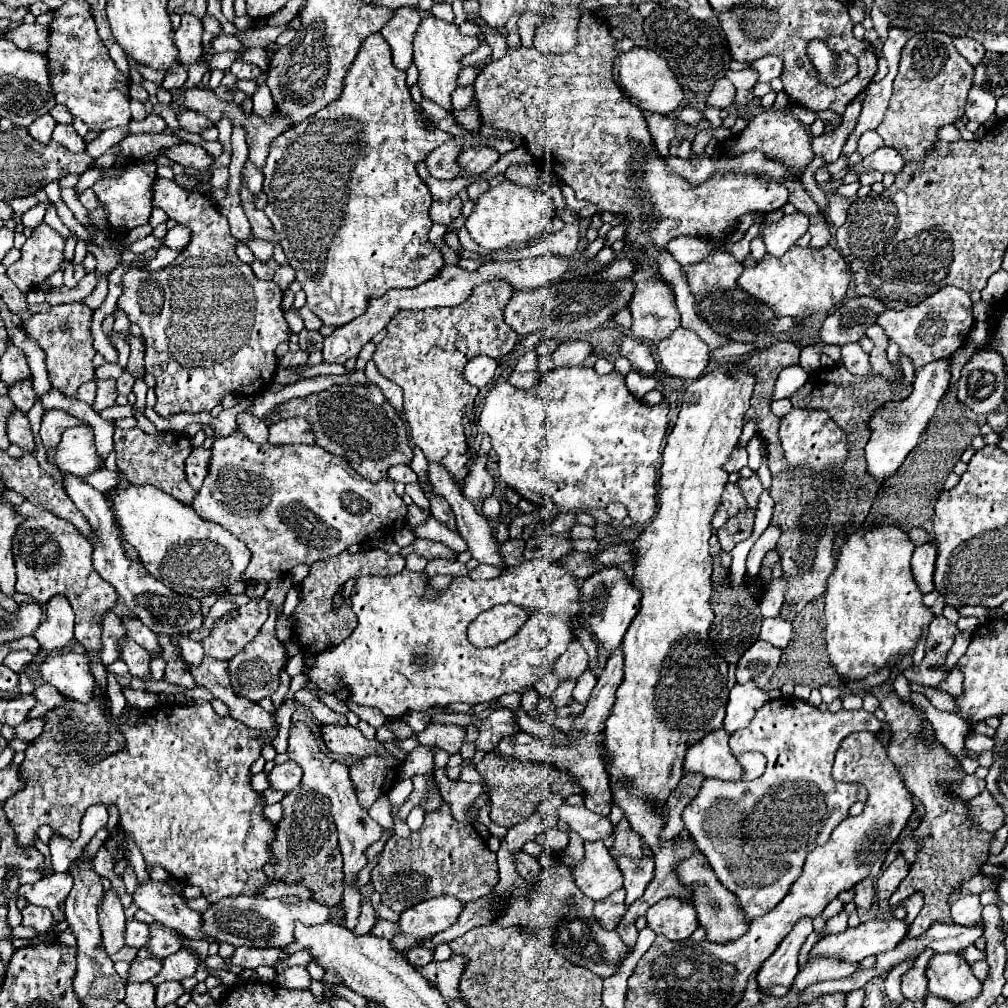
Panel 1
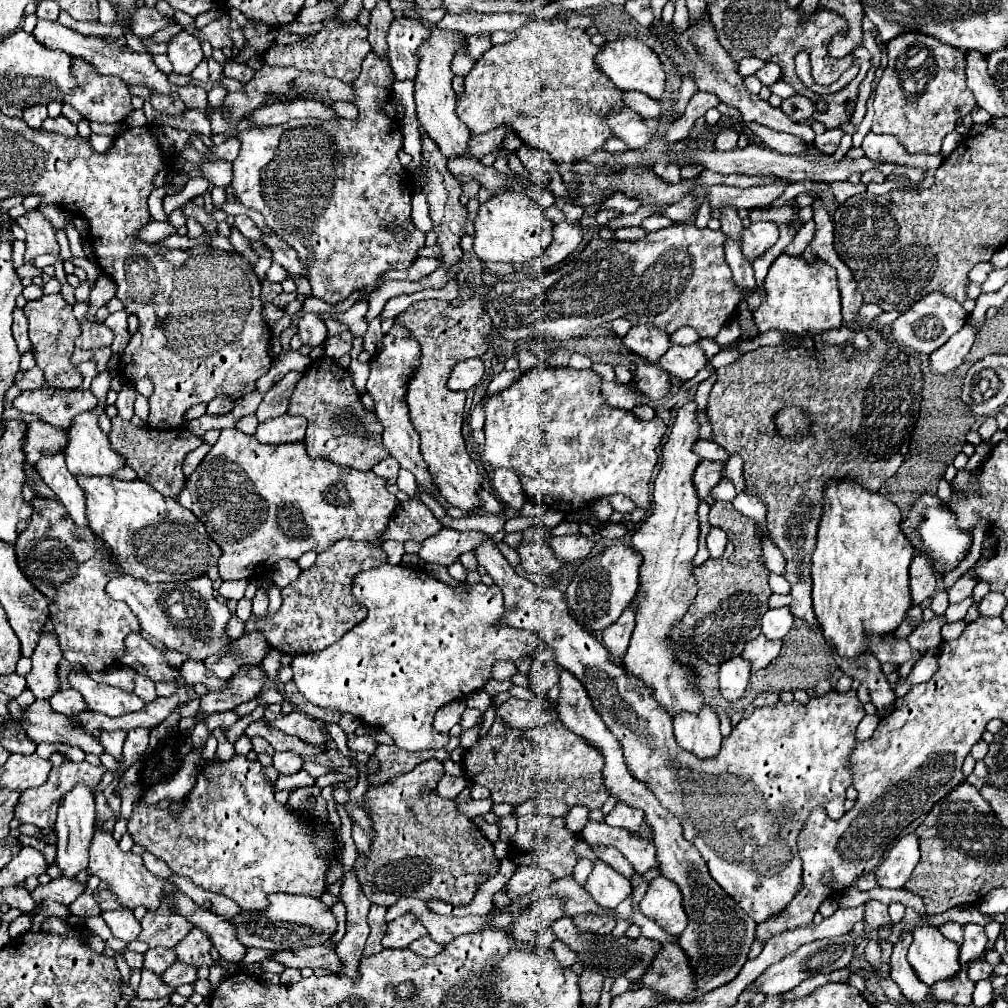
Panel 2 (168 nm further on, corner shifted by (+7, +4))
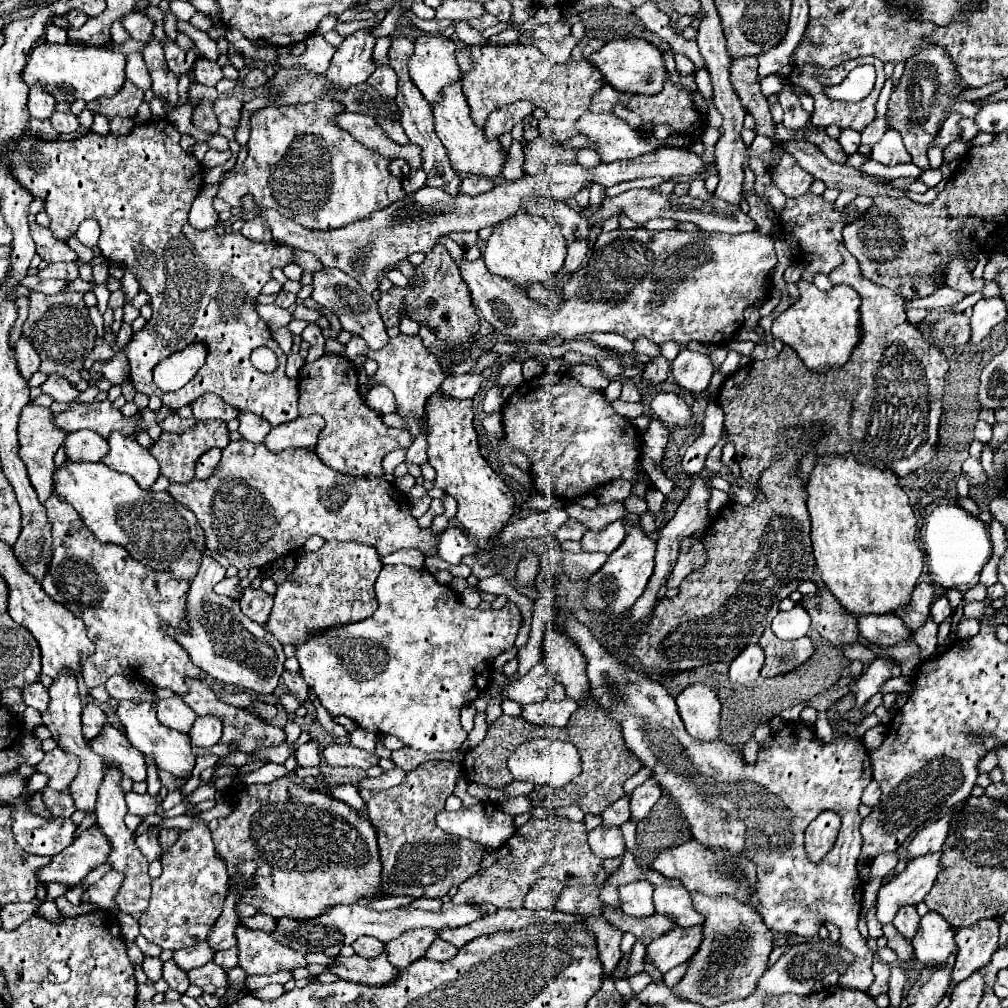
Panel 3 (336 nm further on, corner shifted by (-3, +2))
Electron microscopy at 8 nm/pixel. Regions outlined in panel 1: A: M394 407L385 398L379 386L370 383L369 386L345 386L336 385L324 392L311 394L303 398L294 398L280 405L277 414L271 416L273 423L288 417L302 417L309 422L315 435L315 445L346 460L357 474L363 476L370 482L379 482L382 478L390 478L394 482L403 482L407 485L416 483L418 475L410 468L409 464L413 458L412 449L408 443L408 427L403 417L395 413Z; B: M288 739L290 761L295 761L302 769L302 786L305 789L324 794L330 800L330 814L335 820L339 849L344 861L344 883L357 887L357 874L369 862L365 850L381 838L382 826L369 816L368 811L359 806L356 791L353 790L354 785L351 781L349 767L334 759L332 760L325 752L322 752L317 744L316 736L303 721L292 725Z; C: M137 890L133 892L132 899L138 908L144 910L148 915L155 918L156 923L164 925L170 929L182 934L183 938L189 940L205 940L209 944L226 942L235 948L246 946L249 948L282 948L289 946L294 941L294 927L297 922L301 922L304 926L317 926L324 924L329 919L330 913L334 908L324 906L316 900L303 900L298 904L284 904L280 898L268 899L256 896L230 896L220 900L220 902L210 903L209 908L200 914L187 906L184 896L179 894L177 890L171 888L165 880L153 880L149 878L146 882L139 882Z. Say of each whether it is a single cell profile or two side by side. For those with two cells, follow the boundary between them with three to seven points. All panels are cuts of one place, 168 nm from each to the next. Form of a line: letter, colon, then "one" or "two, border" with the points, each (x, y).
A: two, border (408, 465), (402, 463), (393, 465), (387, 471), (388, 476)
B: one
C: two, border (201, 914), (203, 929), (221, 941)

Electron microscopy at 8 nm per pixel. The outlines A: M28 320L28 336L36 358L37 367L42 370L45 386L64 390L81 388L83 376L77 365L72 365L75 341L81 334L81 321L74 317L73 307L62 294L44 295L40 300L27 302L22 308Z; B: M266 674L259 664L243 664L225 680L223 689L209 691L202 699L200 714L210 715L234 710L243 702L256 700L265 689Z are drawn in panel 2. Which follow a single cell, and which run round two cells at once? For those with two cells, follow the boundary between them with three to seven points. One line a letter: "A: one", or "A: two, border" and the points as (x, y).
A: one
B: one

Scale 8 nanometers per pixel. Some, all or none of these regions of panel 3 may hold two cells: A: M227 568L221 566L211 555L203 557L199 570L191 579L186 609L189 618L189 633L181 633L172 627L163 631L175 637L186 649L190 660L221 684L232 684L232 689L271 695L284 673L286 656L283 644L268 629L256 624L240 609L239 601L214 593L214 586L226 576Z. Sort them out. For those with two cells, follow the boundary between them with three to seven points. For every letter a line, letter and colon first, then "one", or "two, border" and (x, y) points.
A: one

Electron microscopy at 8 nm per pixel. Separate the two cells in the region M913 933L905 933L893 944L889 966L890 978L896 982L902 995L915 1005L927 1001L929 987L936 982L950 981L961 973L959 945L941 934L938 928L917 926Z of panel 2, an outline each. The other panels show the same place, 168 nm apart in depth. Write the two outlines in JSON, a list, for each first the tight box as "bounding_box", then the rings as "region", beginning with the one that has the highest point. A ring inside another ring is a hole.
[{"bounding_box":[907,926,961,986],"region":[[[917,926],[913,931],[907,960],[919,981],[931,986],[950,981],[961,973],[958,944],[943,936],[936,927]]]},{"bounding_box":[889,933,929,1005],"region":[[[905,933],[900,940],[893,944],[893,950],[889,966],[890,978],[896,982],[902,991],[902,995],[915,1005],[920,1005],[927,1001],[929,987],[924,982],[919,981],[914,968],[907,960],[909,946],[913,941],[913,933]]]}]

